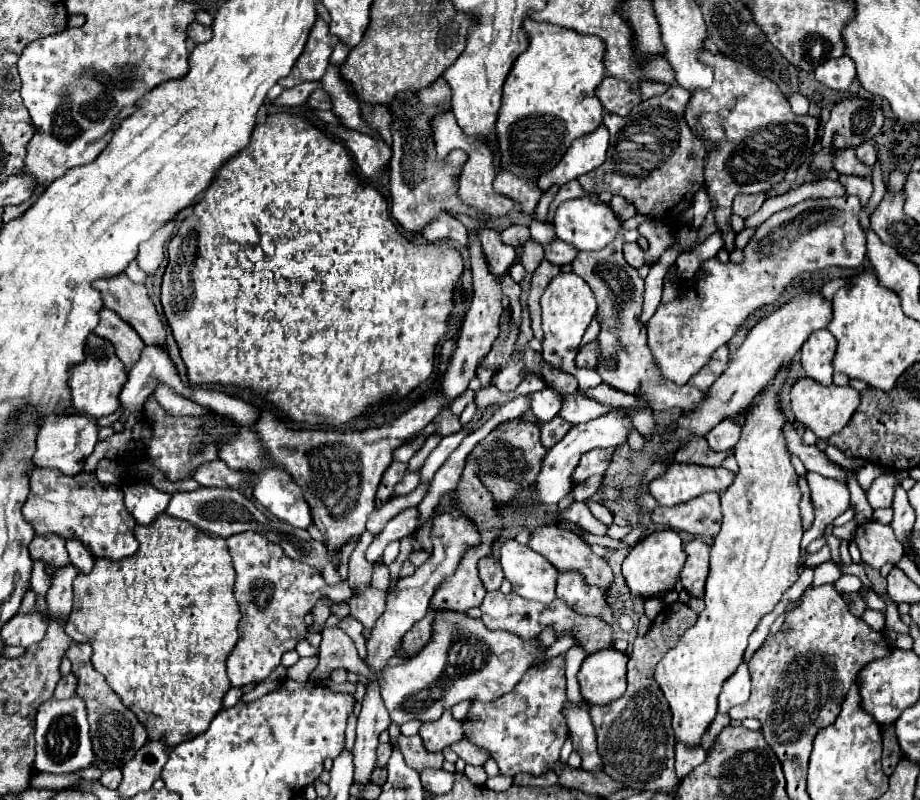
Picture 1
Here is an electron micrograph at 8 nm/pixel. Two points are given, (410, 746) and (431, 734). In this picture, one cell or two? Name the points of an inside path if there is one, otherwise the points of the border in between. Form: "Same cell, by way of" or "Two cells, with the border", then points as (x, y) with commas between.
Two cells, with the border (418, 735), (422, 738), (424, 747), (429, 752), (442, 752)

